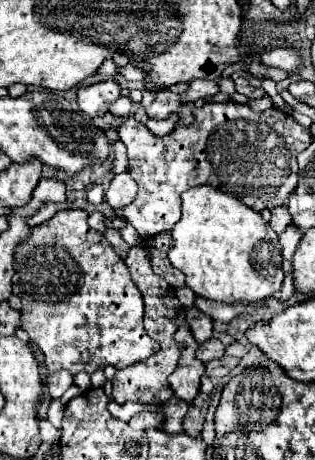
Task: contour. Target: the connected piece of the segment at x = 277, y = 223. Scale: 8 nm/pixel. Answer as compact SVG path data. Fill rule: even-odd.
M277 206L271 210L271 226L277 234L281 234L291 224L291 216L287 212L287 206Z

